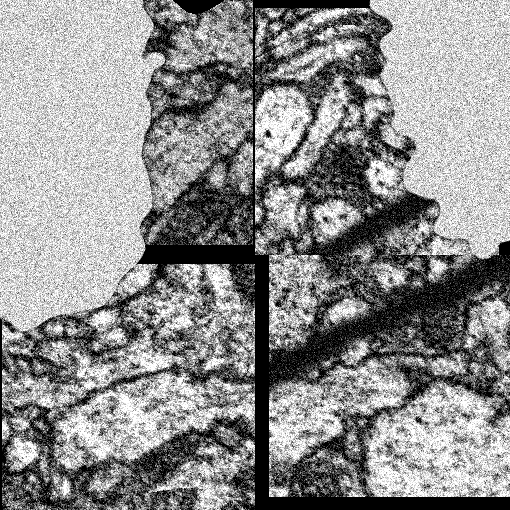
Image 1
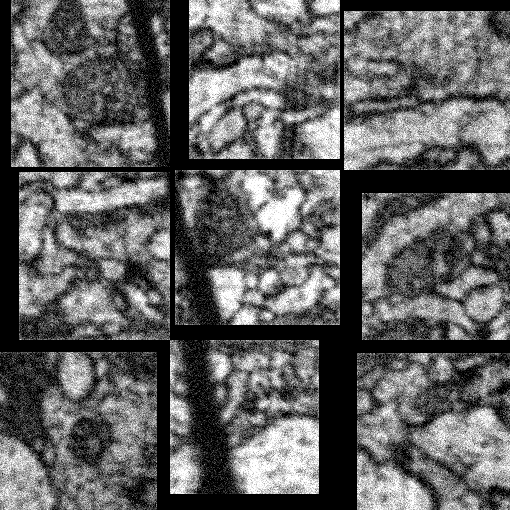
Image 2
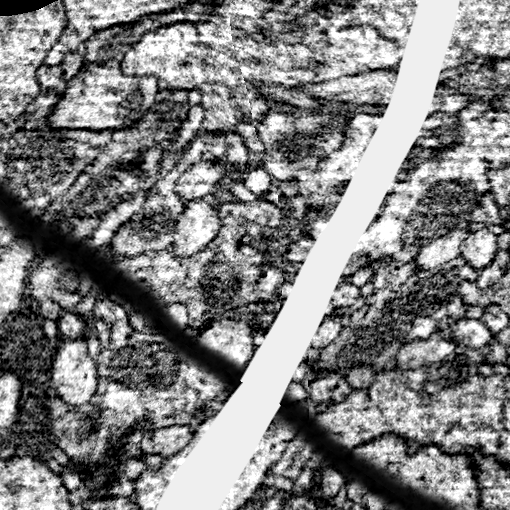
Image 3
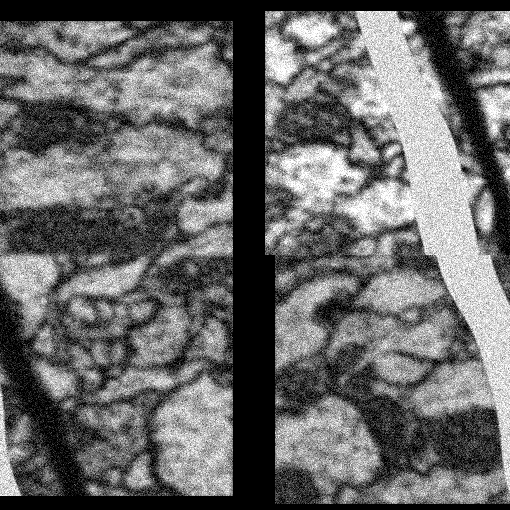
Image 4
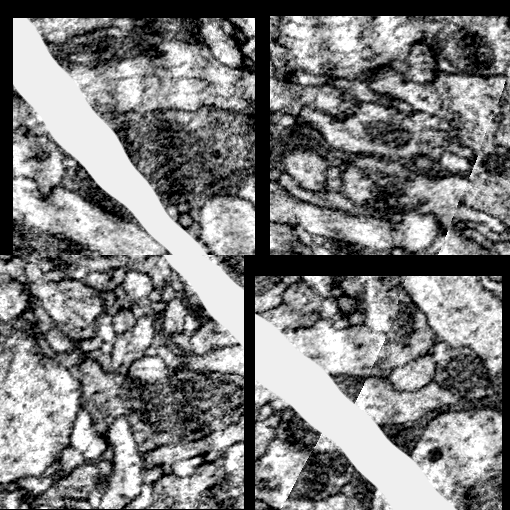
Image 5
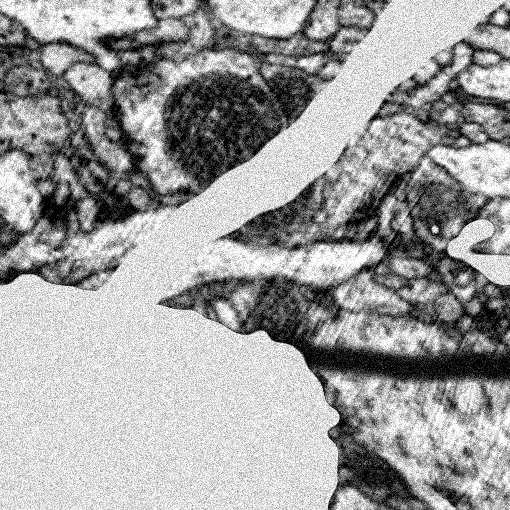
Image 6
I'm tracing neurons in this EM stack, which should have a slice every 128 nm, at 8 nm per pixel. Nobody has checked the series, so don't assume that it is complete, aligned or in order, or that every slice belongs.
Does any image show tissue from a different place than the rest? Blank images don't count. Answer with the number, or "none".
6

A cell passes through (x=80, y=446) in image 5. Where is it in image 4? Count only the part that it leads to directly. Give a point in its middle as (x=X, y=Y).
(x=139, y=475)

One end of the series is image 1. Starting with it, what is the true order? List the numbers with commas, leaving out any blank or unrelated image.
1, 2, 3, 4, 5

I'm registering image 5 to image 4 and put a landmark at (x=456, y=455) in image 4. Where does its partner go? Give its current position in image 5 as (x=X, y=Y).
(x=308, y=491)

